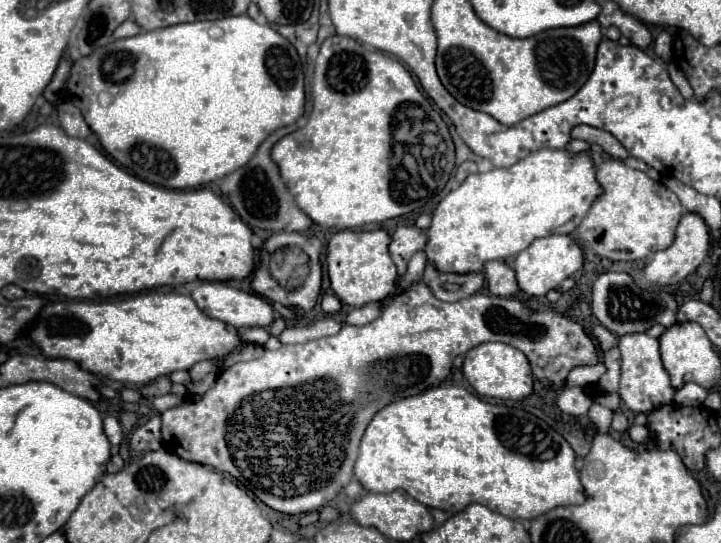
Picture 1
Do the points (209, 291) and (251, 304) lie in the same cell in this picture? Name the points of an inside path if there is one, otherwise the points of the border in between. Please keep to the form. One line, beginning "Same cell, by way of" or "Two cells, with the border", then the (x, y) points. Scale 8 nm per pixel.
Same cell, by way of (230, 294)

